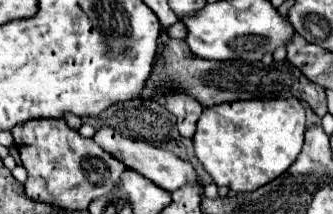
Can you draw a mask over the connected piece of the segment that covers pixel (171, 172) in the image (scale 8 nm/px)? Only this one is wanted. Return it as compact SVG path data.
M100 128L96 134L94 134L94 142L100 144L108 154L112 154L114 158L118 158L120 162L124 162L130 170L146 176L148 180L152 180L154 184L158 184L160 188L168 190L168 192L174 192L178 188L182 188L184 184L198 184L198 174L194 170L194 166L182 158L178 158L176 154L168 152L168 150L162 150L162 148L156 148L152 144L142 144L142 142L132 142L124 136L120 136L116 130L112 128Z

